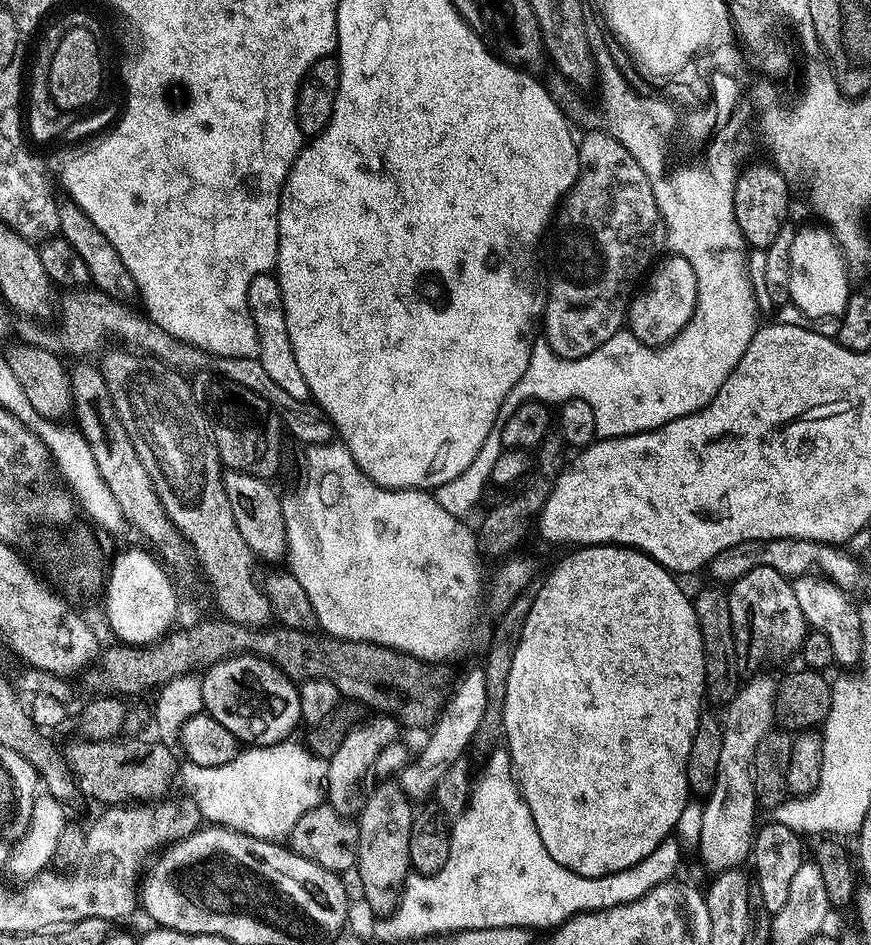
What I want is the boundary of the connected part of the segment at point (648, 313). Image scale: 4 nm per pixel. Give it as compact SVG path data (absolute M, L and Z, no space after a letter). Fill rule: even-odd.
M665 255L665 260L652 272L648 285L637 294L626 308L626 328L638 342L652 348L668 344L690 322L696 302L696 282L692 266L682 256Z

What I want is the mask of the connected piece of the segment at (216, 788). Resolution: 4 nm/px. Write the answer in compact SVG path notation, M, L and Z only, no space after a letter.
M286 742L276 748L276 752L270 752L268 745L264 744L260 752L253 752L248 748L245 752L237 754L233 760L226 759L216 766L198 766L189 763L188 784L192 787L191 799L195 800L201 817L212 816L211 823L221 828L229 828L235 832L246 832L259 840L271 840L273 842L283 841L283 836L291 834L301 823L296 817L296 812L300 812L307 817L308 811L304 809L304 804L312 804L312 796L319 800L325 799L325 780L327 778L327 763L312 764L315 757L313 753L309 756L296 756L296 742Z

